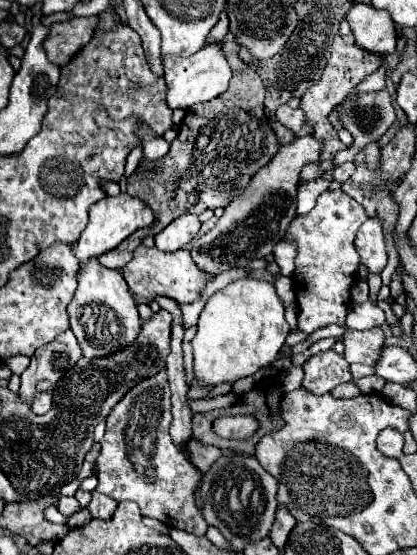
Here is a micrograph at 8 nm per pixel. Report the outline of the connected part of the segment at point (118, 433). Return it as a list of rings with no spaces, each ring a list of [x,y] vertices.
[[[160,370],[154,378],[128,390],[106,418],[106,434],[100,440],[102,450],[96,460],[96,492],[116,502],[132,500],[140,506],[142,516],[154,518],[168,528],[204,536],[208,526],[202,522],[194,502],[202,472],[190,466],[188,458],[172,444],[168,434],[170,422],[170,386],[166,382],[166,370]]]

